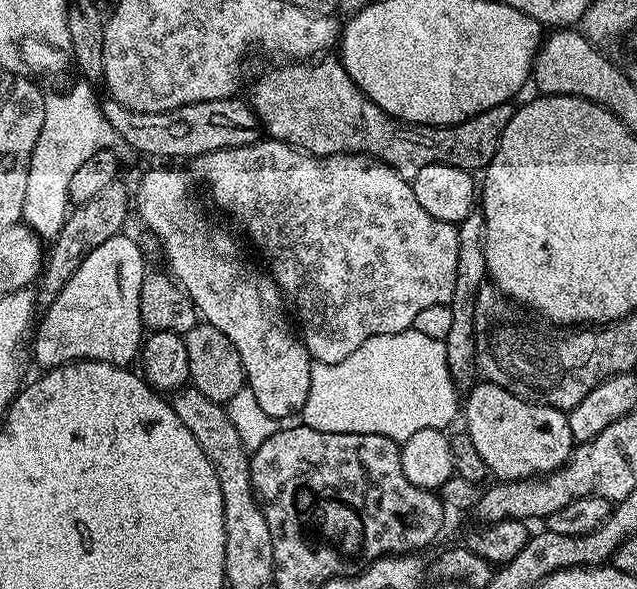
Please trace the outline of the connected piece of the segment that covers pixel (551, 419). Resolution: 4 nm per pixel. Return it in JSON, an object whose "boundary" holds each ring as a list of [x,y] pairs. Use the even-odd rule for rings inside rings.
{"boundary":[[[478,381],[464,395],[463,422],[464,418],[466,426],[464,426],[464,429],[468,433],[471,444],[475,444],[479,456],[483,456],[486,471],[497,480],[535,478],[543,474],[549,474],[552,470],[558,470],[569,459],[575,445],[566,411],[556,410],[538,402],[523,400],[519,396],[499,388],[494,382]]]}

